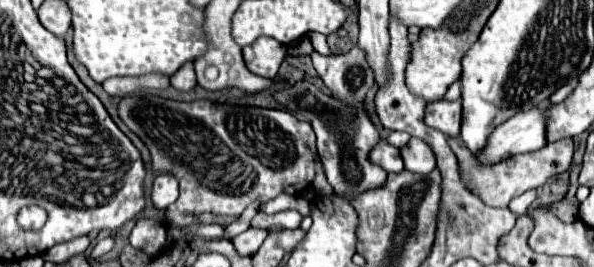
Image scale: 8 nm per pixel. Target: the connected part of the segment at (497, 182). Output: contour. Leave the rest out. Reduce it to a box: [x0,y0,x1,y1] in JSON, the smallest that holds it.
[448,138,574,208]

